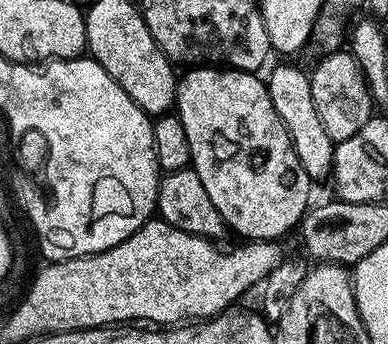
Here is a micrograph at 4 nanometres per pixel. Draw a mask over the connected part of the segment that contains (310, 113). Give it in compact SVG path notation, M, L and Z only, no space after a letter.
M277 65L268 70L267 84L271 103L275 103L275 112L283 119L283 127L287 127L287 135L291 139L291 147L295 147L295 155L299 155L299 163L303 163L303 171L307 171L310 182L317 183L330 176L333 163L335 142L323 131L323 123L319 123L319 115L315 111L315 99L311 99L311 83L309 73L297 65Z

